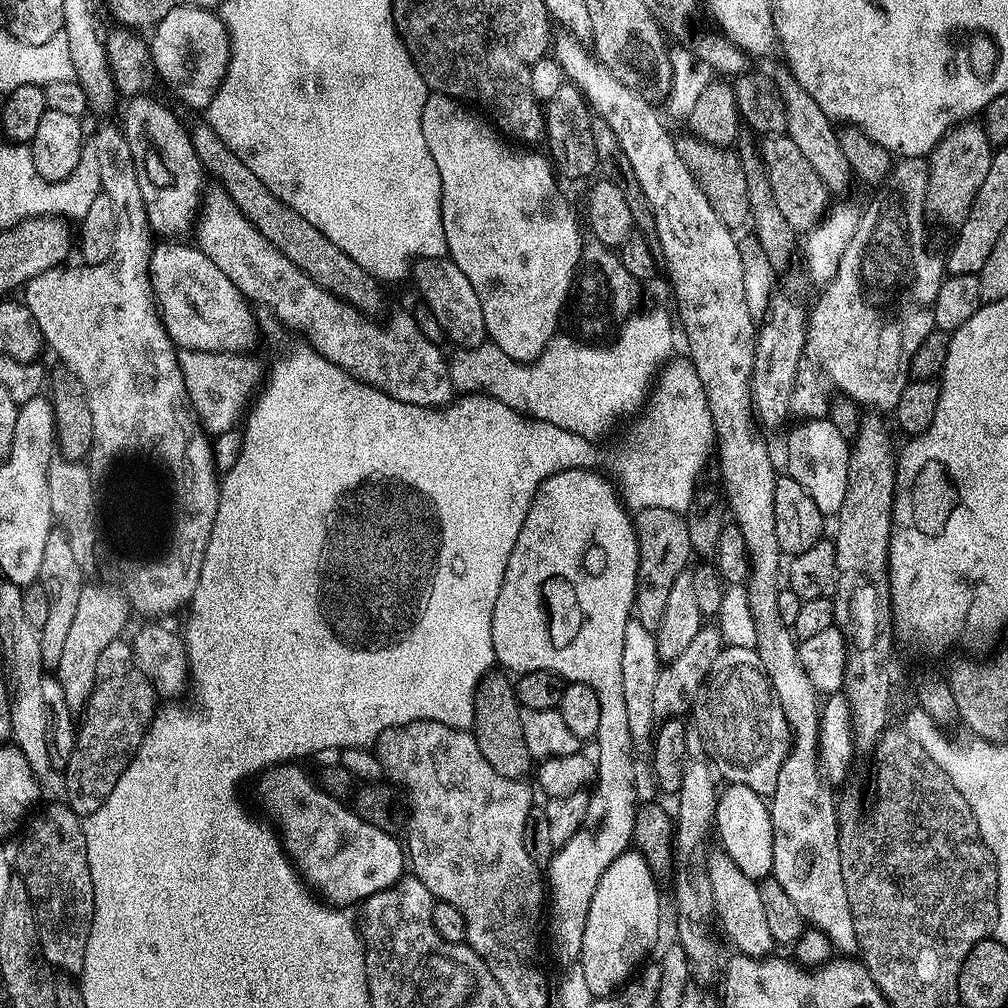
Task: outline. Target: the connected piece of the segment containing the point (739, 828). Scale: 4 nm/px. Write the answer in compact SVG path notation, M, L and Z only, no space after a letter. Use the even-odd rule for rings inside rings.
M735 782L727 785L728 789L721 791L716 797L716 818L714 821L715 831L720 831L720 840L723 851L746 874L757 882L765 879L772 868L772 859L774 858L774 834L772 833L772 813L765 797L750 787L748 784L737 784Z

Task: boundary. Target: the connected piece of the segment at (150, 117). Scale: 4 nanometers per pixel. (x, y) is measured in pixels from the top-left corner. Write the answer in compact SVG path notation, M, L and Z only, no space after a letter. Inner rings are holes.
M133 95L127 101L122 131L136 168L138 190L148 211L149 229L155 235L157 232L160 238L180 238L187 228L189 231L194 210L201 207L200 186L204 172L196 157L189 129L180 125L179 118L162 101L148 95Z

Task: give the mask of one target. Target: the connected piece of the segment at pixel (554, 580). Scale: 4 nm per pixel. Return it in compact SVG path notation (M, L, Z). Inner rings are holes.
M588 466L562 468L541 481L522 522L522 530L518 530L510 562L506 562L498 602L494 602L492 615L492 655L501 669L512 674L539 668L550 670L564 677L565 681L589 684L598 694L600 729L594 737L596 793L587 797L582 826L559 850L553 851L552 861L546 865L550 912L552 908L552 940L564 966L579 961L582 934L586 930L594 890L610 862L629 851L638 815L636 780L632 777L634 745L627 726L621 679L623 631L633 615L636 599L636 532L632 529L632 516L623 508L625 505L613 481L607 475L599 476L590 469Z

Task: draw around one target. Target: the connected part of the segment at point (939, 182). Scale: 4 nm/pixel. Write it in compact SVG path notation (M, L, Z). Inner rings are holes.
M975 119L964 121L949 130L936 143L927 157L928 189L926 190L925 209L936 216L944 224L959 226L970 214L970 206L982 186L986 182L986 174L990 171L990 162L994 155L994 146L986 138L983 127Z

